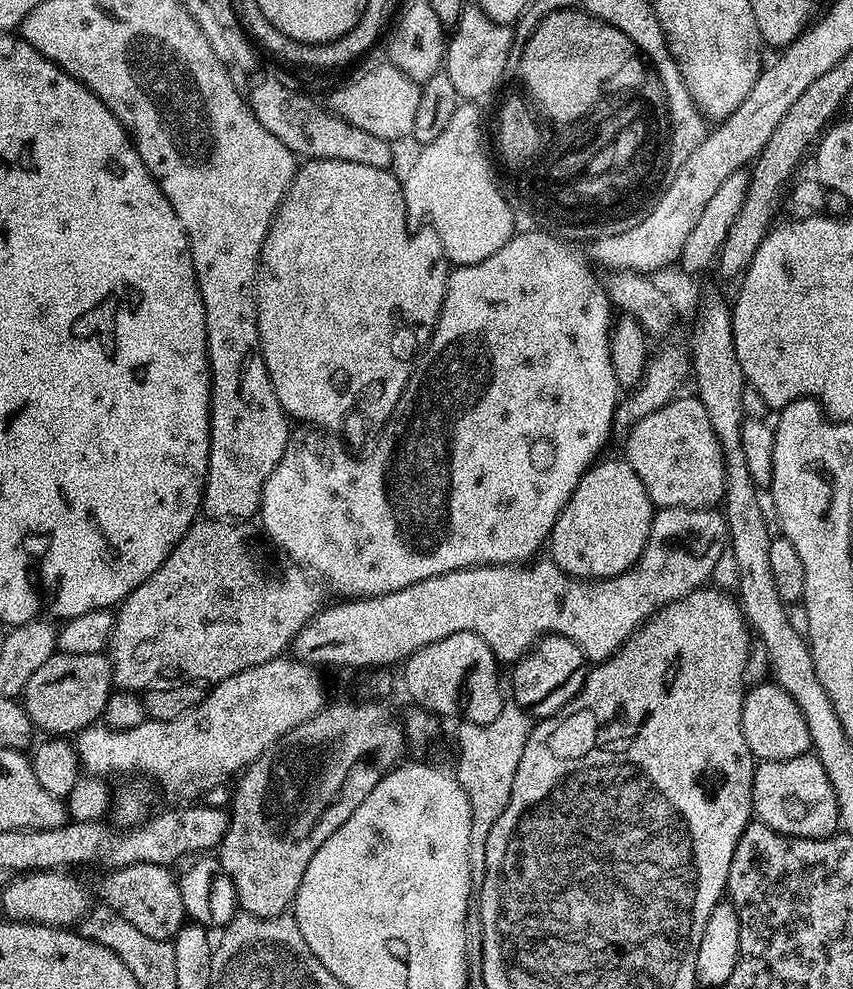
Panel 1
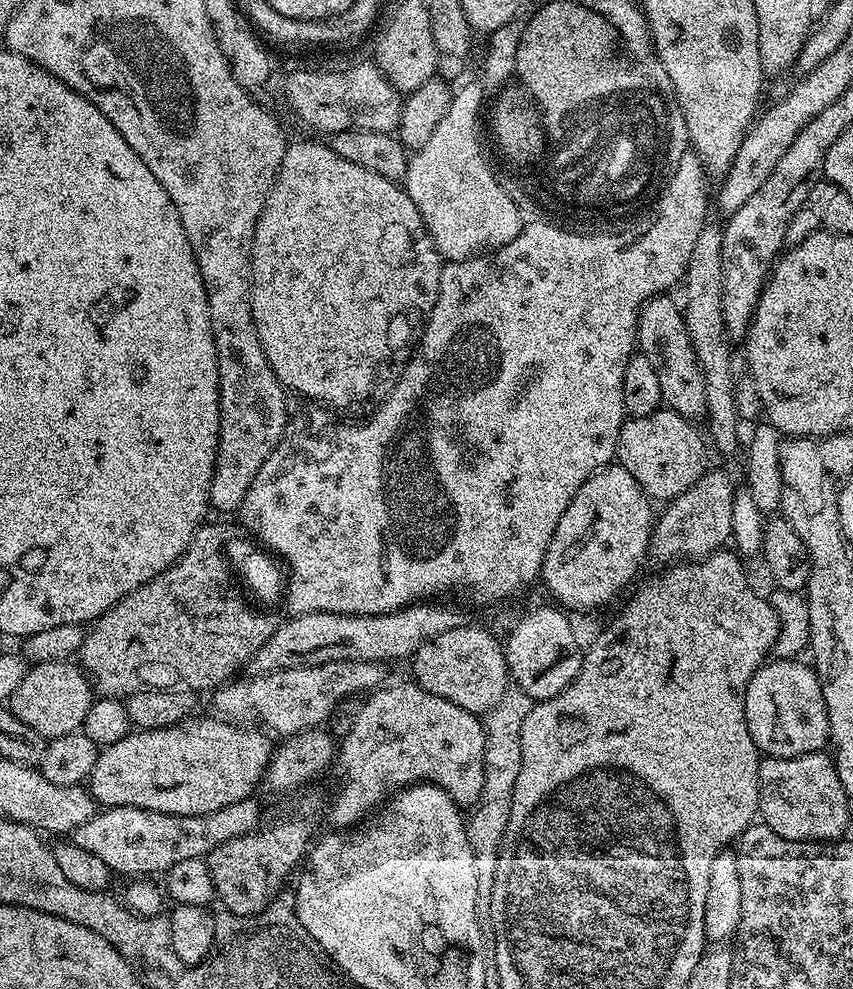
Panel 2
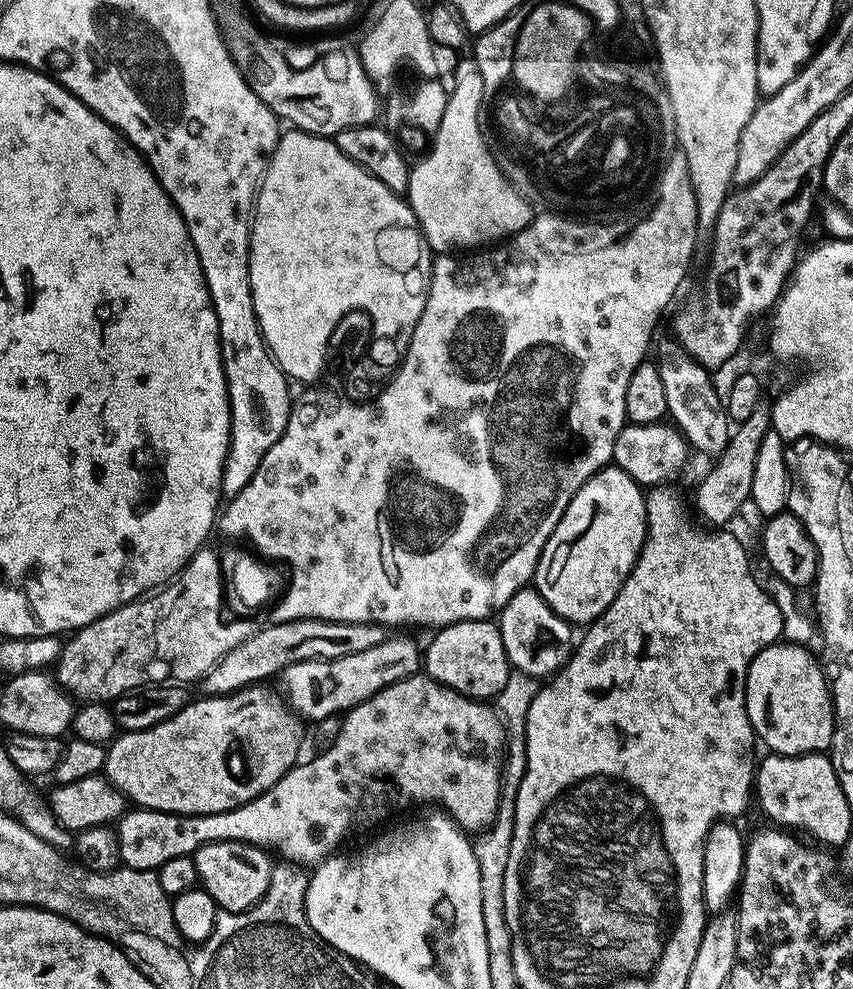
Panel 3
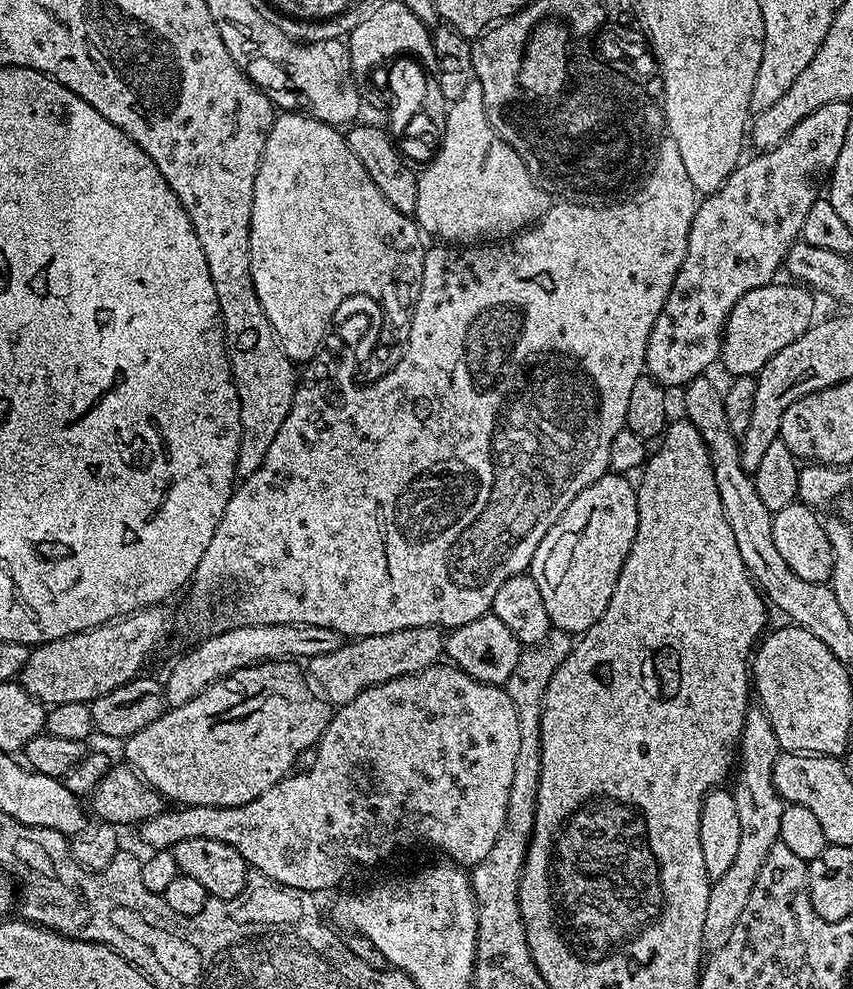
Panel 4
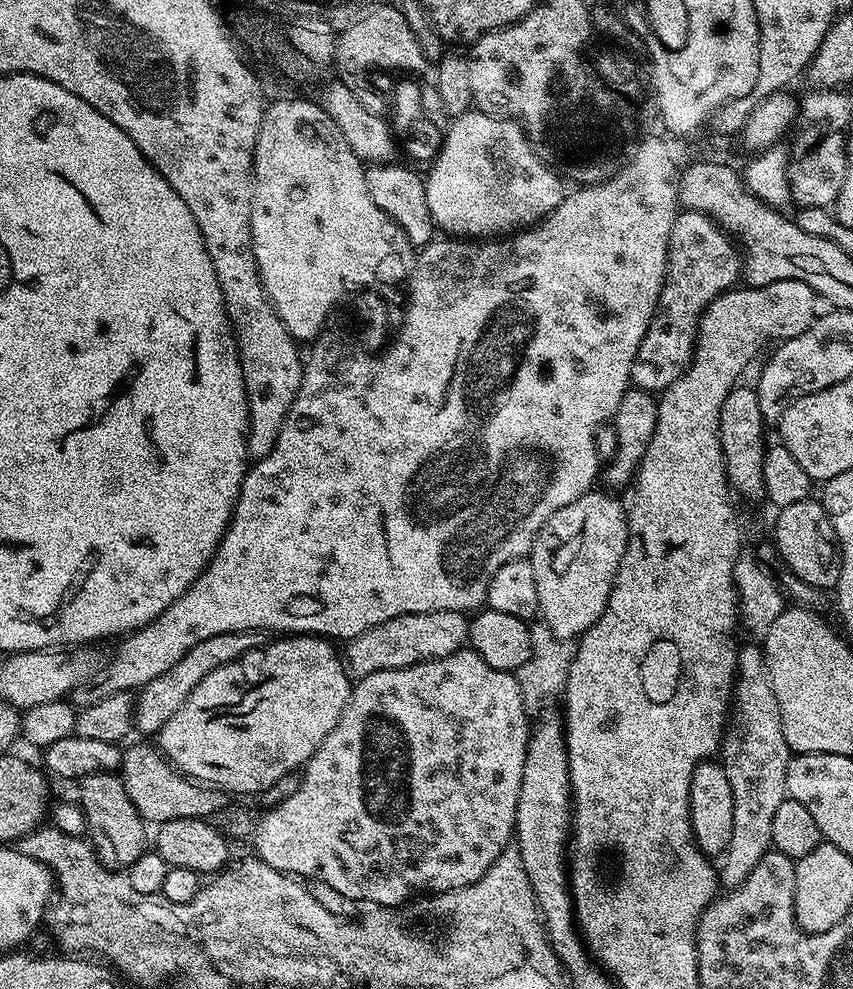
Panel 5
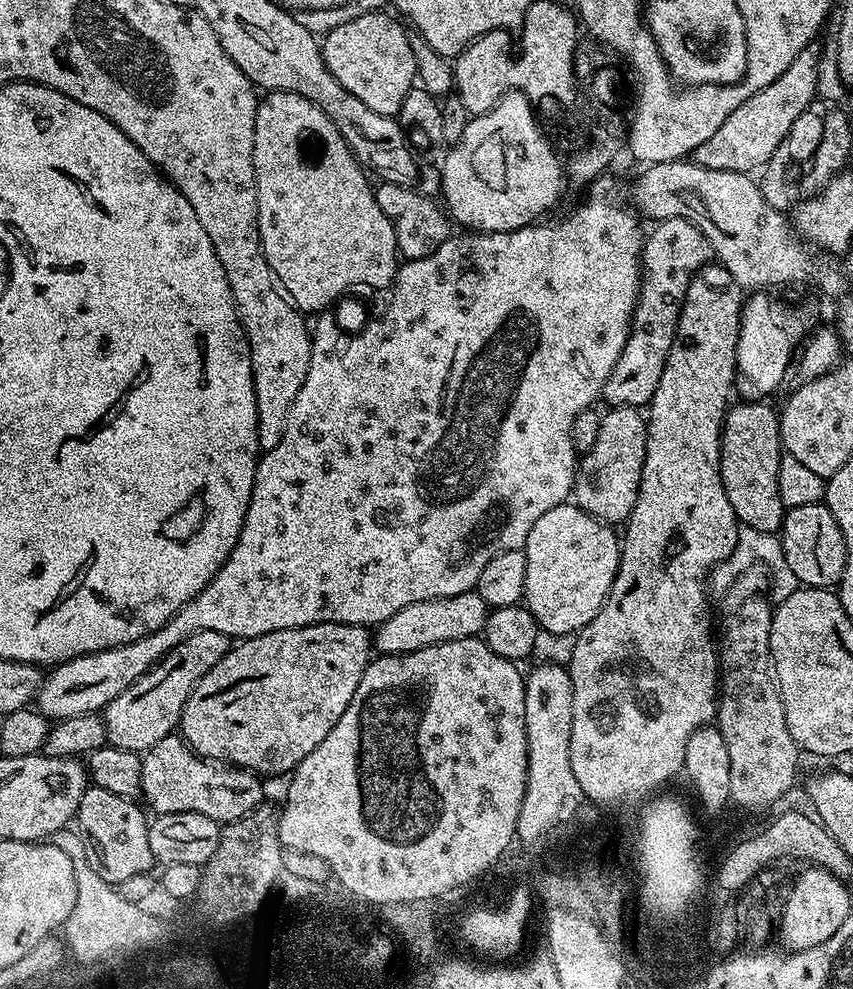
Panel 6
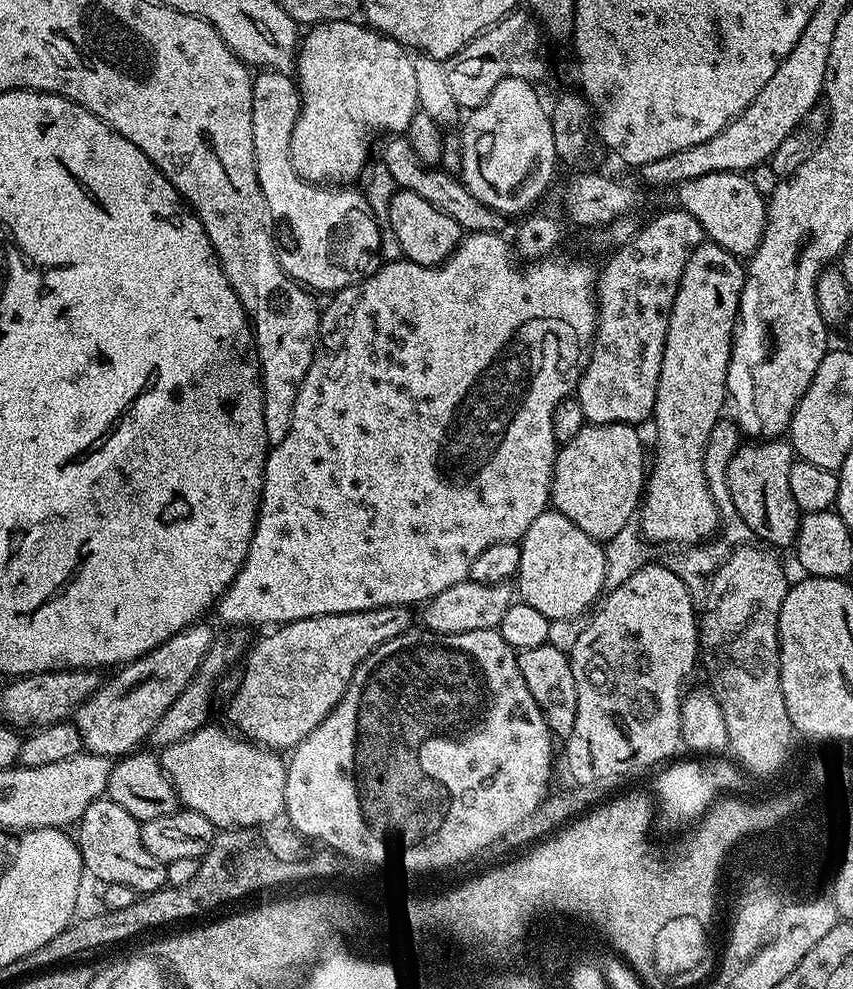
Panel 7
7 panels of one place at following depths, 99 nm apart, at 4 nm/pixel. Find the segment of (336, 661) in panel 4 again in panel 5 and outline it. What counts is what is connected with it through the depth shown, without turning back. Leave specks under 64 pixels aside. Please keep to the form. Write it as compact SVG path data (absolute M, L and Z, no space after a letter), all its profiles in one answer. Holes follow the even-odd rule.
M454 610L402 614L347 641L342 648L342 659L349 673L359 678L374 674L378 670L398 670L427 660L446 658L468 644L469 623L469 617L465 613Z

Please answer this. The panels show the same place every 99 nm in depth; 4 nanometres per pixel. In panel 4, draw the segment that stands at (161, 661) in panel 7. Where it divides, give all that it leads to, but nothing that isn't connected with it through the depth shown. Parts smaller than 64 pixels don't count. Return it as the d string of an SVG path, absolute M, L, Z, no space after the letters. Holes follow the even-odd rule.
M271 624L270 626L242 626L231 628L225 632L214 632L205 635L205 640L197 648L192 648L172 668L168 680L164 684L164 695L168 697L173 708L190 702L202 690L206 690L214 682L234 674L234 670L242 670L251 664L259 664L262 660L291 660L307 662L318 654L330 654L338 650L342 637L326 626L306 626L305 624Z

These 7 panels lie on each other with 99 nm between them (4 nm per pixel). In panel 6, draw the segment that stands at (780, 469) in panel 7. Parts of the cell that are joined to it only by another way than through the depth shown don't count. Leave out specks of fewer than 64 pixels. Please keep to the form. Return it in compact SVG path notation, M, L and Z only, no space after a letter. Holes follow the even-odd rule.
M748 400L745 404L733 403L725 412L724 429L720 432L722 486L726 486L726 498L730 498L730 506L734 506L736 519L743 527L773 534L779 533L786 511L782 494L778 494L778 466L783 452L784 443L780 441L780 417L775 407L772 409L768 404Z

